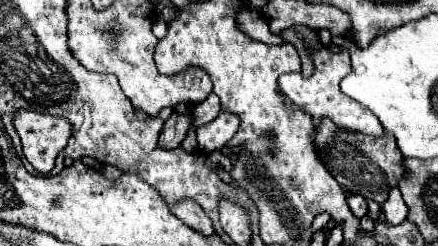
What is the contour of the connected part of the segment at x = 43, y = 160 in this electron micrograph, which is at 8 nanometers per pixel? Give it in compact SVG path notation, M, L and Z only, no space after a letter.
M28 110L16 116L16 130L22 138L26 160L40 174L48 174L54 168L56 154L70 138L70 124L66 120Z

